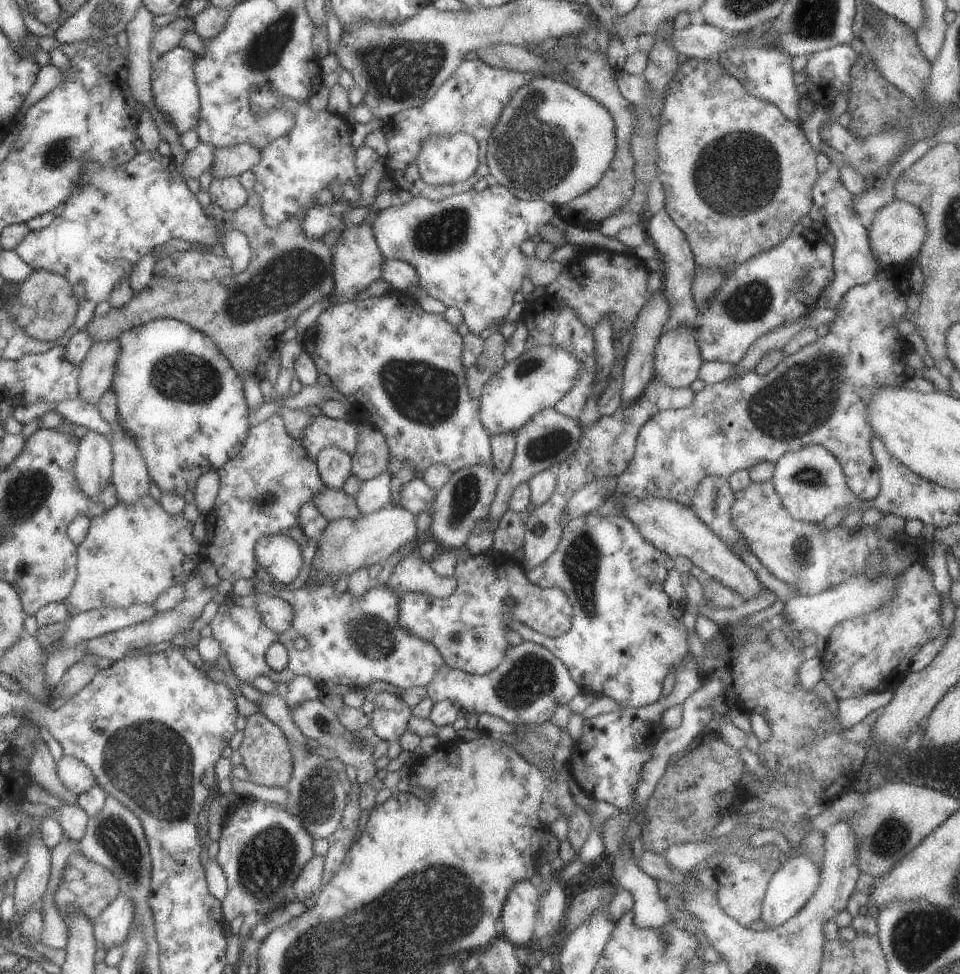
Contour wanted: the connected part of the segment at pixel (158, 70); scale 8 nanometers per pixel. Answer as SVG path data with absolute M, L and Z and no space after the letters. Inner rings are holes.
M177 44L152 63L151 95L153 105L177 135L195 129L198 118L198 93L193 76L195 54Z

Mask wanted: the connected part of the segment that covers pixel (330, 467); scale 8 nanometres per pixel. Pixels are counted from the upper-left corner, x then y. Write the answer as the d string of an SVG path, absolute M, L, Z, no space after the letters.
M325 447L313 458L318 476L326 488L339 489L351 475L350 455L333 447Z

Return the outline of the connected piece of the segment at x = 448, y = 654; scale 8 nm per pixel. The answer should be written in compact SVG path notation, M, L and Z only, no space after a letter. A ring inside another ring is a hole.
M464 546L454 552L456 564L453 576L456 580L456 587L449 596L431 598L431 596L413 594L413 592L399 595L399 626L403 630L407 630L409 634L415 634L415 636L431 642L449 668L475 676L486 674L495 668L508 646L506 636L507 631L510 630L511 618L547 637L557 637L567 631L572 620L572 607L559 588L544 589L530 584L524 576L525 571L519 568L519 564L515 564L509 556L498 553L497 558L493 556L493 560L487 560L485 554L470 555ZM510 593L513 593L515 598L515 606L511 612L508 612L503 600Z

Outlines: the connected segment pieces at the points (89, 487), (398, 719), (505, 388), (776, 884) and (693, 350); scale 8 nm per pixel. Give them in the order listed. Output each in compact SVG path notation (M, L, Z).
M87 430L78 440L73 458L73 474L79 490L87 498L97 498L99 490L110 483L110 444L103 434Z
M389 692L373 693L369 699L374 705L368 726L375 737L389 744L395 743L405 732L410 719L410 708L397 695Z
M533 346L526 348L514 360L506 362L496 374L493 374L483 386L479 396L479 422L489 434L515 433L519 426L524 426L545 408L551 408L559 398L563 398L577 374L579 374L579 358L571 354L563 346Z
M788 854L787 861L780 864L779 868L769 878L760 908L759 920L765 928L777 928L783 922L790 920L799 910L806 905L807 900L815 894L821 878L821 862L813 862L805 854Z
M673 328L663 332L653 346L653 378L669 388L687 388L703 364L694 330Z

